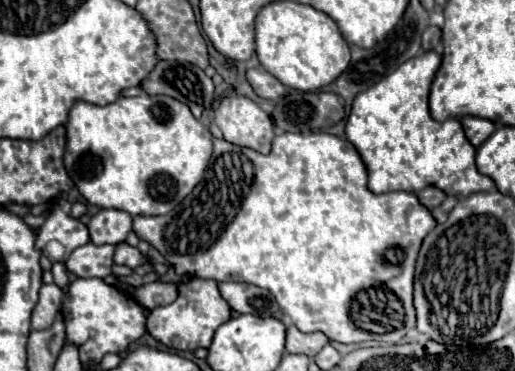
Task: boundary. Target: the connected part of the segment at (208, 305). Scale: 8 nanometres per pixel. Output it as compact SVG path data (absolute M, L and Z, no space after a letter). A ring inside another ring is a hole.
M192 278L180 284L180 294L172 304L154 308L148 314L146 328L158 342L166 344L168 348L194 352L196 348L208 348L216 328L226 320L230 320L230 306L220 296L218 284L214 280Z

